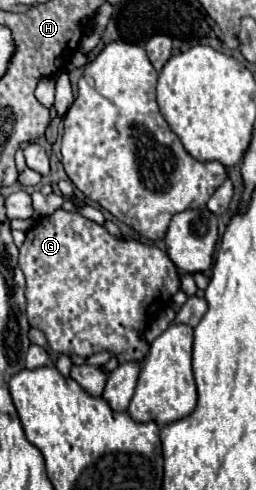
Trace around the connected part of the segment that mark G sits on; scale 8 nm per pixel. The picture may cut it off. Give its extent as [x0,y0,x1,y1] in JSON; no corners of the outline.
[20,210,180,364]

